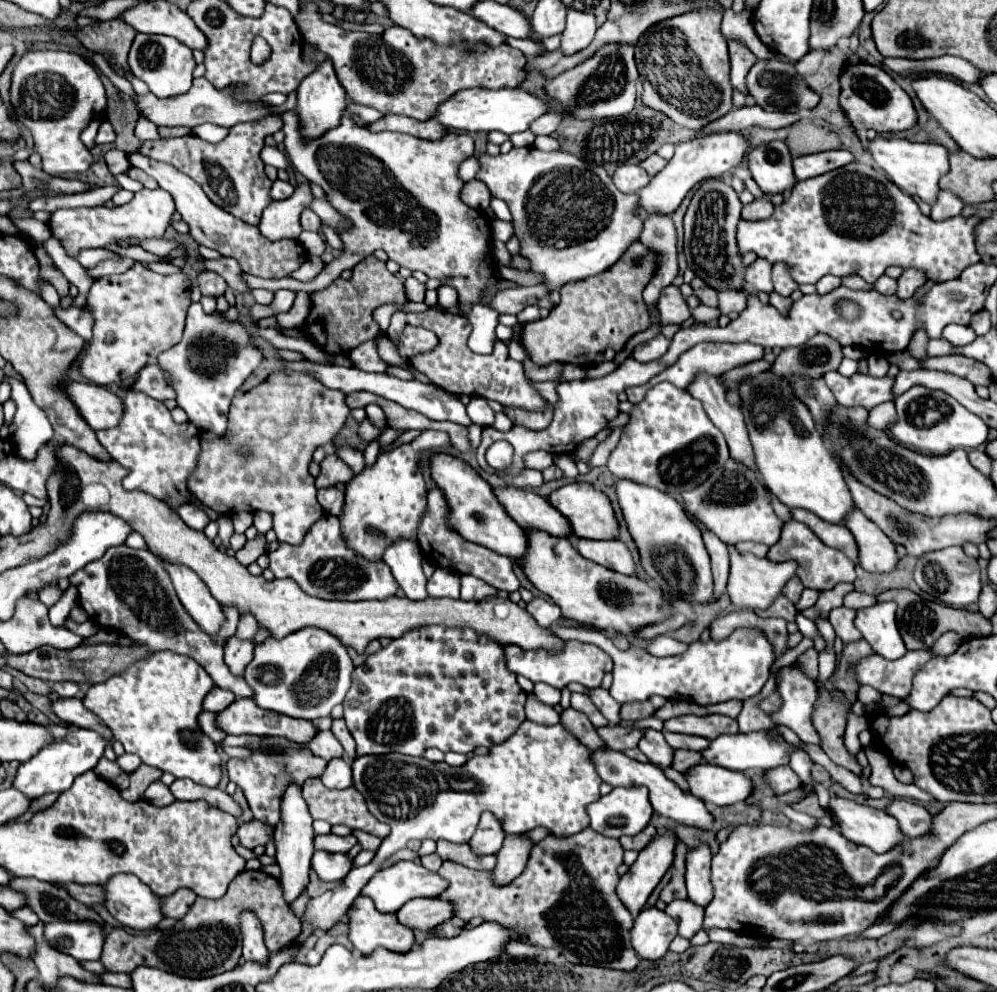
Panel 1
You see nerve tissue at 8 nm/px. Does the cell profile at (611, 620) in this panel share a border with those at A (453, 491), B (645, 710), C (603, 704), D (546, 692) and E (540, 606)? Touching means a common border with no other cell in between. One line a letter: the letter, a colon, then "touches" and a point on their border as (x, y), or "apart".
A: touches (527, 545)
B: apart
C: apart
D: apart
E: touches (558, 606)

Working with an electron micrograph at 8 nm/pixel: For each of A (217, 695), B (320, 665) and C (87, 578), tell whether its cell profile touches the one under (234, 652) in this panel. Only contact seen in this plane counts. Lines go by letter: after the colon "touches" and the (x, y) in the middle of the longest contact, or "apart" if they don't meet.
A: apart
B: touches (251, 660)
C: touches (225, 662)

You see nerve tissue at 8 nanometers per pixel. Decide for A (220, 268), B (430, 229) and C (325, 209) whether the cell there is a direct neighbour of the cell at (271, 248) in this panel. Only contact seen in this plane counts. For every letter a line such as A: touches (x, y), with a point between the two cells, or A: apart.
A: touches (236, 260)
B: touches (264, 278)
C: apart

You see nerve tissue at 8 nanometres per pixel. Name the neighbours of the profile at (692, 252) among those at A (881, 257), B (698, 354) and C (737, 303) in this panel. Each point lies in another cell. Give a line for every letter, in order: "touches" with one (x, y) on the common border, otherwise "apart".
A: touches (736, 239)
B: apart
C: touches (731, 288)

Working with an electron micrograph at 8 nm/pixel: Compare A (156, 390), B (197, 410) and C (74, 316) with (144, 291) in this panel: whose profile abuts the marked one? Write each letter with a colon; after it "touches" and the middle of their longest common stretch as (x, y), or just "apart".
A: touches (146, 365)
B: touches (180, 335)
C: touches (93, 323)

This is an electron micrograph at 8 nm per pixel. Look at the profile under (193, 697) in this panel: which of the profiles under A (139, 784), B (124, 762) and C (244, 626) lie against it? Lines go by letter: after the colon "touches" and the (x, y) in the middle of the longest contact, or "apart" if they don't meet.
A: touches (153, 767)
B: touches (135, 755)
C: apart

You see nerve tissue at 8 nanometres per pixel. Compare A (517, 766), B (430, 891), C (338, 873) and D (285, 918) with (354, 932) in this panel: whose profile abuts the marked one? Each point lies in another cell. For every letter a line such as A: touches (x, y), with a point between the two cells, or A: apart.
A: touches (351, 905)
B: touches (375, 904)
C: apart
D: apart

